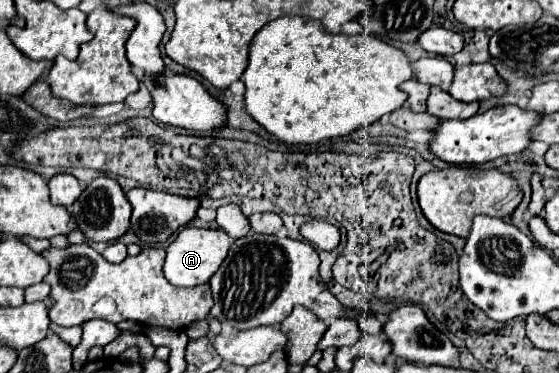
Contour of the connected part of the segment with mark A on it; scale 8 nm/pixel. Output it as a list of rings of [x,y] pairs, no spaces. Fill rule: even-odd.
[[[183,228],[175,242],[167,248],[167,260],[165,260],[165,278],[173,286],[199,286],[207,284],[211,276],[217,272],[217,268],[223,264],[227,250],[231,246],[229,236],[223,230],[205,230],[205,228]]]

